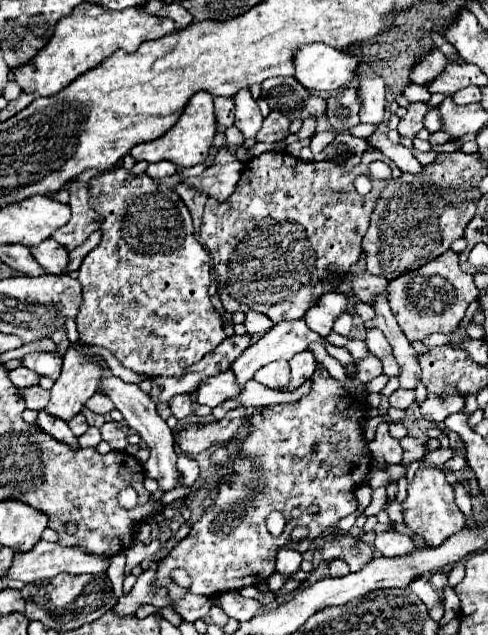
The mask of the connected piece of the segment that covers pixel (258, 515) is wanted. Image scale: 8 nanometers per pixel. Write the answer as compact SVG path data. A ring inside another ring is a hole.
M318 365L314 371L312 389L308 395L300 397L294 403L280 403L280 405L268 405L258 409L250 417L250 429L242 445L238 447L238 455L232 461L232 471L222 477L218 485L218 495L214 503L204 511L204 515L192 525L192 531L188 533L186 539L182 539L172 553L160 561L158 565L158 577L156 585L166 587L168 593L172 595L174 601L182 599L186 593L196 593L196 595L216 595L222 591L232 591L232 589L242 589L244 585L256 585L258 581L268 579L276 571L276 553L282 547L290 547L294 551L306 553L310 549L310 543L314 537L320 537L326 529L332 533L338 531L338 521L346 515L352 515L358 507L354 491L368 479L368 471L372 465L370 453L366 453L366 437L364 437L364 427L366 427L366 401L356 399L350 395L350 391L344 387L344 383L332 379L328 371ZM340 397L350 397L346 413L340 413L336 409ZM320 441L318 449L312 449L312 443ZM318 505L320 513L310 515L308 507ZM270 511L280 511L286 519L286 529L280 537L272 537L266 529L266 517ZM296 525L306 525L310 529L308 539L294 543L290 541L290 533ZM172 569L186 569L192 577L192 587L182 589L170 579Z

